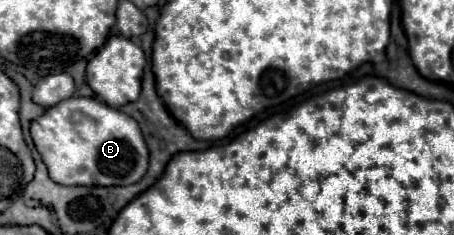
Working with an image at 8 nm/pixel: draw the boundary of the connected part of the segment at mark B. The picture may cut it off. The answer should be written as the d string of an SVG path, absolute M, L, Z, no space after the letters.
M73 96L31 122L31 138L53 182L63 186L127 186L147 172L147 144L139 124L95 98Z

